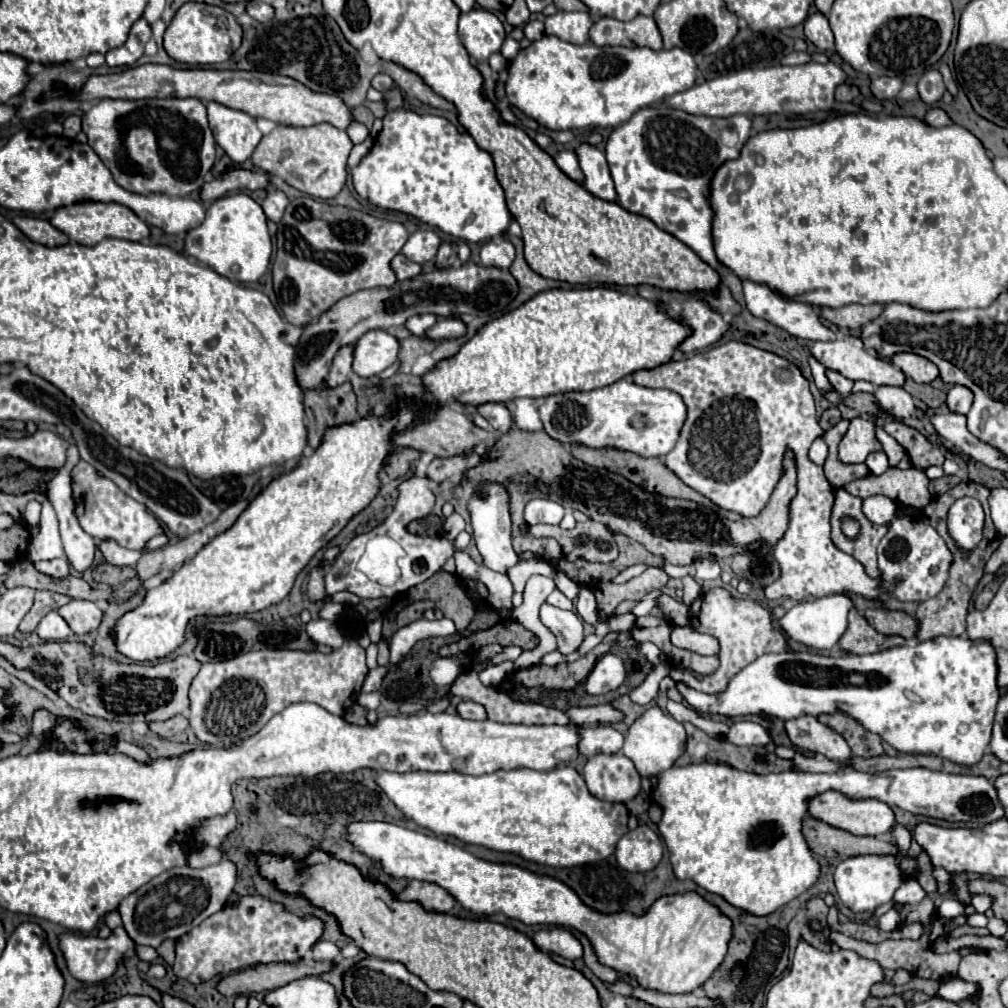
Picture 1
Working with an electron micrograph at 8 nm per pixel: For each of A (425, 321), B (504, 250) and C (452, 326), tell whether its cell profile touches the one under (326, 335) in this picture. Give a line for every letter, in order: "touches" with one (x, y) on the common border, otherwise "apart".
A: touches (420, 313)
B: touches (493, 267)
C: touches (450, 317)

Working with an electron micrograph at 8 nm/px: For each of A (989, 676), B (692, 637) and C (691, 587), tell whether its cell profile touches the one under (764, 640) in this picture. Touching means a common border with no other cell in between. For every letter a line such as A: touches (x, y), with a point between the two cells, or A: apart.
A: touches (732, 677)
B: touches (707, 633)
C: touches (697, 596)

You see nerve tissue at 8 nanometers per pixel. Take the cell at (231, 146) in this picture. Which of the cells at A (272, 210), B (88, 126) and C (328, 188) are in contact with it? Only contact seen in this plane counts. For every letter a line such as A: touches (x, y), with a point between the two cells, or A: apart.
A: apart
B: touches (210, 127)
C: touches (255, 147)

